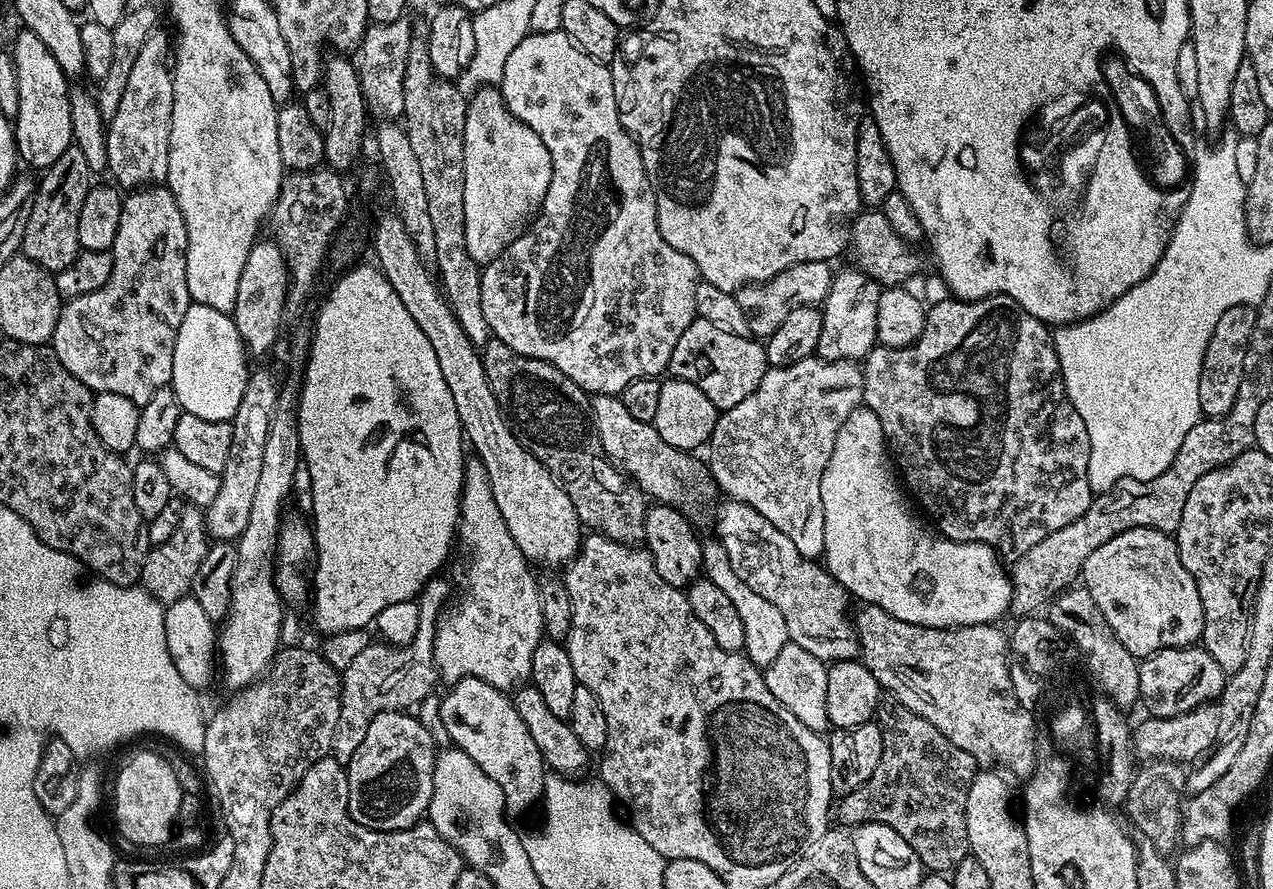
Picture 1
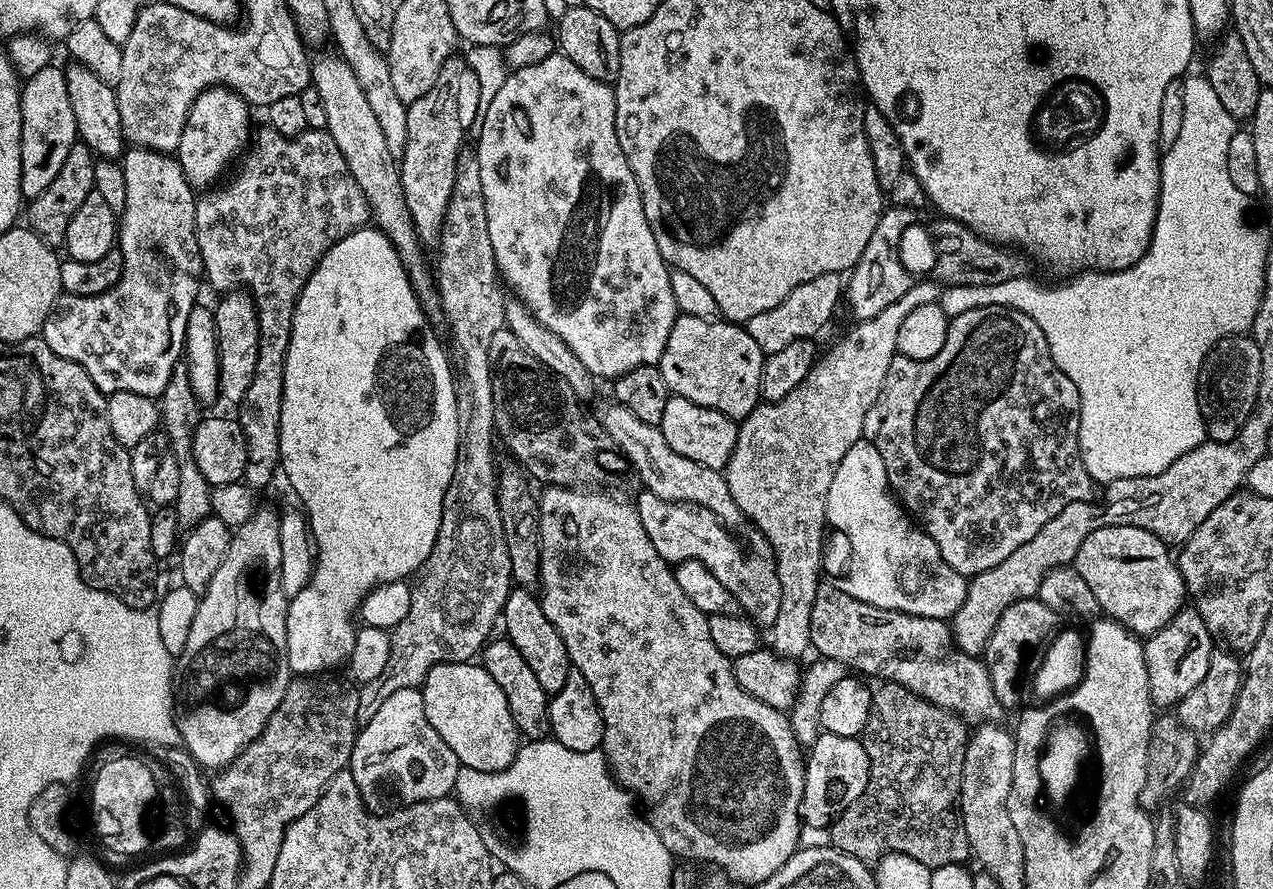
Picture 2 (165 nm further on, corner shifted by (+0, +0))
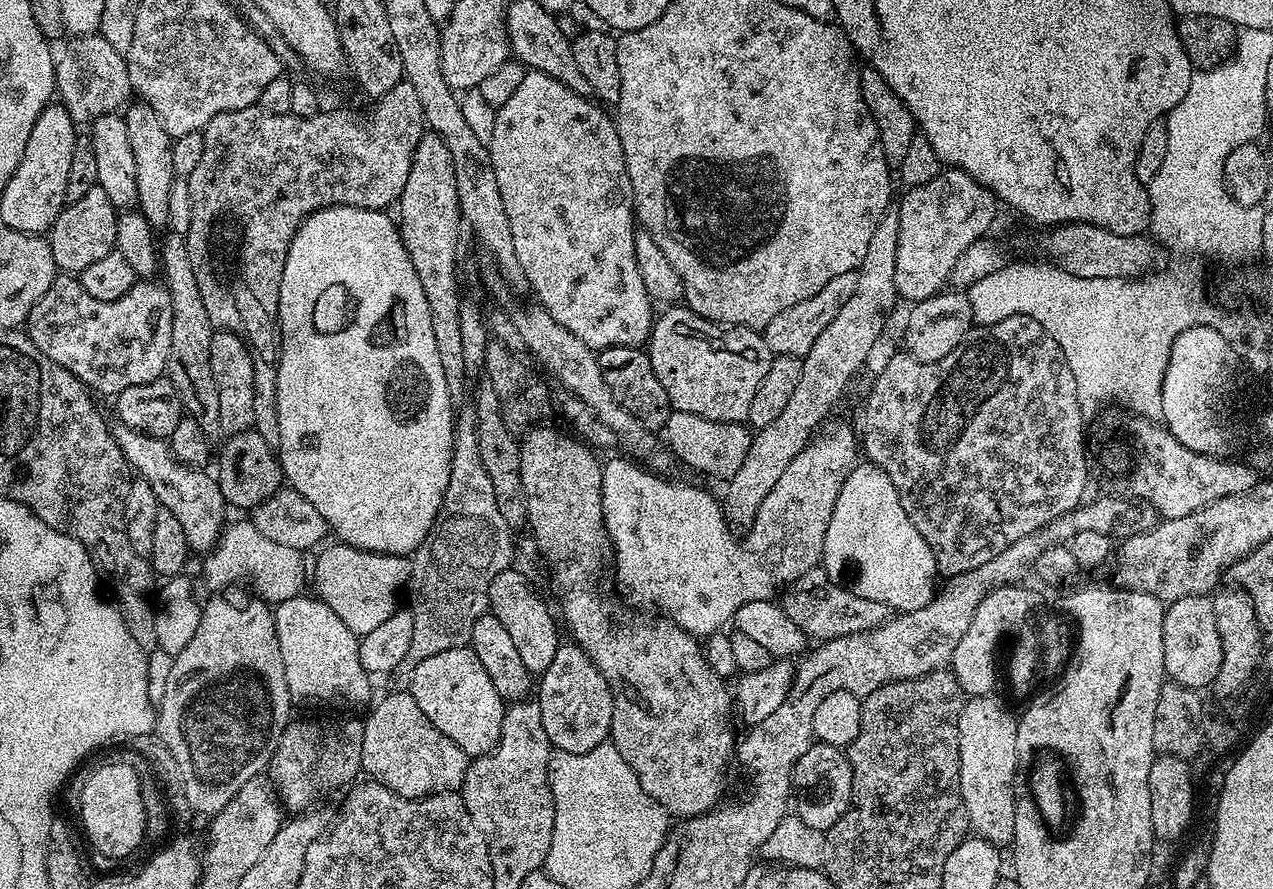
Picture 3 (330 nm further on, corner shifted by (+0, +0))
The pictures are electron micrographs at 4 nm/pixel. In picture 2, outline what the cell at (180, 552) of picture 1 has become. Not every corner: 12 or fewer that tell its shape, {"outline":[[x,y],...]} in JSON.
{"outline":[[181,362],[158,398],[162,432],[180,472],[176,517],[192,528],[212,511],[192,435],[202,419]]}

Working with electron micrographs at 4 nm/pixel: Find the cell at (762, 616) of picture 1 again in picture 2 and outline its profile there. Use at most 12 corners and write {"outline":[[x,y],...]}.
{"outline":[[647,490],[636,513],[673,566],[702,562],[757,625],[782,606],[776,553],[710,509]]}

